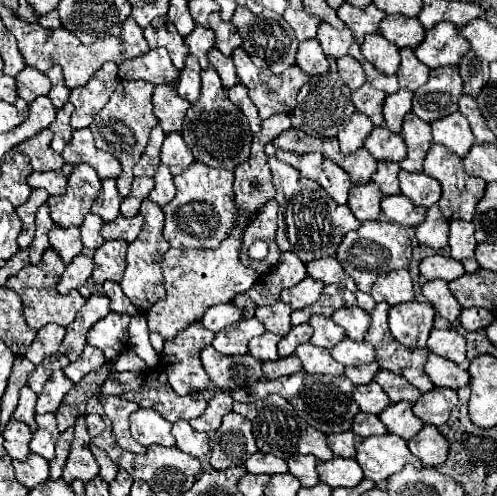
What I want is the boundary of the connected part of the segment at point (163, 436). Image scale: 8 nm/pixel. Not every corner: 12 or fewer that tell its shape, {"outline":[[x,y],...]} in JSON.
{"outline":[[154,410],[130,416],[130,432],[142,446],[174,448],[172,422]]}

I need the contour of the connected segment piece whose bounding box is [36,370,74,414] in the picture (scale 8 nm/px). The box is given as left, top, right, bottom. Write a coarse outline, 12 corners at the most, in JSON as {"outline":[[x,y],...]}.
{"outline":[[56,370],[38,396],[36,414],[56,412],[72,380]]}

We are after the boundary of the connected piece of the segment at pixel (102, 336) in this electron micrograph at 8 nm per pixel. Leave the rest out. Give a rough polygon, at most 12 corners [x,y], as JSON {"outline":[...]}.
{"outline":[[110,312],[88,344],[114,360],[128,344],[128,314]]}

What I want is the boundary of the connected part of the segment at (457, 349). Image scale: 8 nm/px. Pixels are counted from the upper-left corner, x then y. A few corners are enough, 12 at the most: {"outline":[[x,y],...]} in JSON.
{"outline":[[432,330],[428,348],[456,364],[466,342],[454,330]]}

